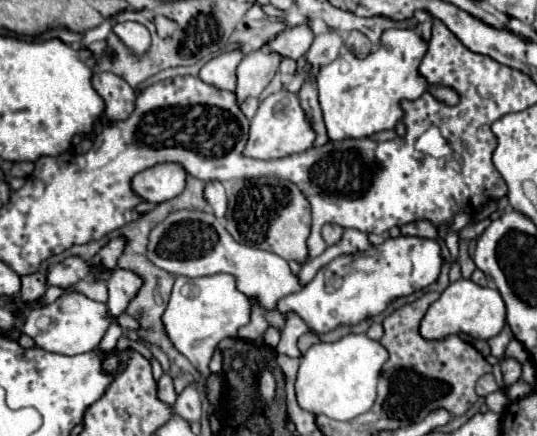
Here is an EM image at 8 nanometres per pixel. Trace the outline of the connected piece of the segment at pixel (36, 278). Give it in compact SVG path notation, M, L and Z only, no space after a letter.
M33 272L29 276L23 276L21 278L21 298L25 302L31 302L31 300L39 300L45 290L47 290L47 284L45 284L45 272Z

